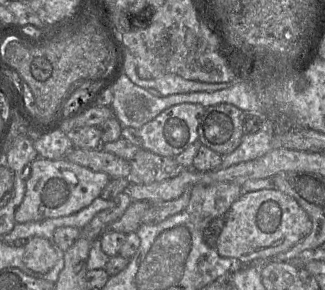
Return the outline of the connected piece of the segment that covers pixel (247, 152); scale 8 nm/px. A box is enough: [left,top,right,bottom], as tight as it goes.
[218,129,273,169]

